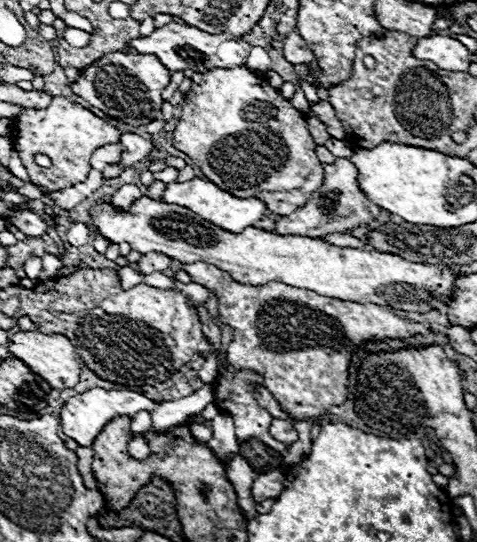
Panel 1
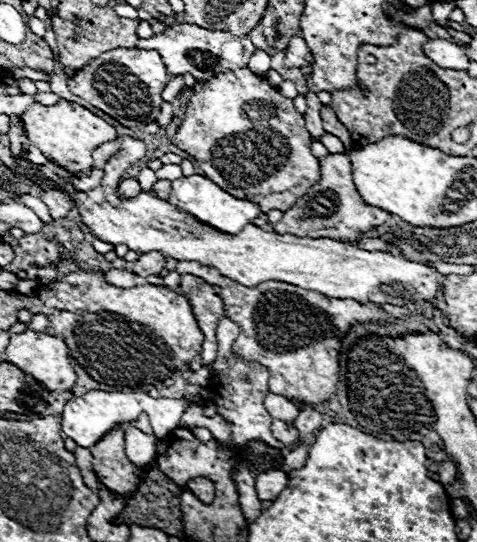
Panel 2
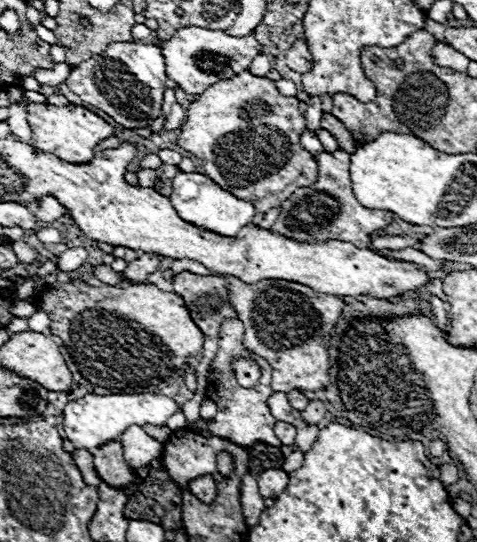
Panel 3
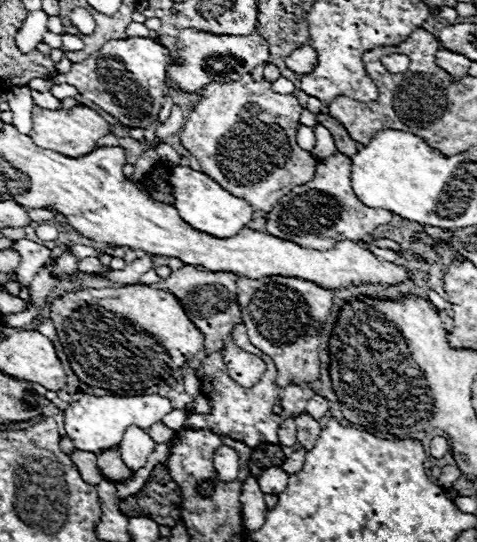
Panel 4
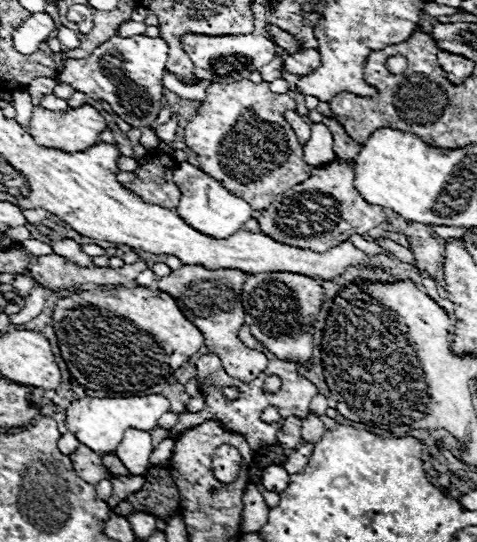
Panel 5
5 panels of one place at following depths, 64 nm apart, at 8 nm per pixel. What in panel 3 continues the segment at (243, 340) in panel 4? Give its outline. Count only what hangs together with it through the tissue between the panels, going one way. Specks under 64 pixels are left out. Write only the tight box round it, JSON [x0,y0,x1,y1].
[192,320,282,446]

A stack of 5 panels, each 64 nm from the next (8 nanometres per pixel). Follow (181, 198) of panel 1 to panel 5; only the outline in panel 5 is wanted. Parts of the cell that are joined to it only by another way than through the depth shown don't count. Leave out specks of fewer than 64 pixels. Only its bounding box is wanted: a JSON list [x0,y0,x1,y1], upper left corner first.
[174,162,252,238]

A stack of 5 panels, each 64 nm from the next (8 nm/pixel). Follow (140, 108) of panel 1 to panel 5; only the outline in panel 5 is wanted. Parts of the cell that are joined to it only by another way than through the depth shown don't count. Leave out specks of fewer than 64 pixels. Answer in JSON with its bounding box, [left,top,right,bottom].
[60,34,170,126]

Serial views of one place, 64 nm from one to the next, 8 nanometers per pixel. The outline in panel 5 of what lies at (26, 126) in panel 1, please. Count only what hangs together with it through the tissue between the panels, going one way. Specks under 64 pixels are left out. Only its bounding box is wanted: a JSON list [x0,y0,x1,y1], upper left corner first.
[28,104,106,152]

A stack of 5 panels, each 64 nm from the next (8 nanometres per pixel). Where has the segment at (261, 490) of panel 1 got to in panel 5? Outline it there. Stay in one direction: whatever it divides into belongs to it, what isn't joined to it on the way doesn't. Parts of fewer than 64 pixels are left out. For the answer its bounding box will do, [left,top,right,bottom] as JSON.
[262,464,290,492]

